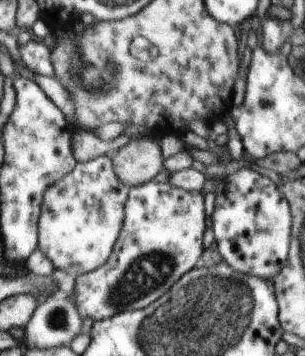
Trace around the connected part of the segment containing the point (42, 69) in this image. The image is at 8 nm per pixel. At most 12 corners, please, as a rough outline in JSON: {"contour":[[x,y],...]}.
{"contour":[[41,39],[19,47],[31,72],[58,77],[54,54]]}

